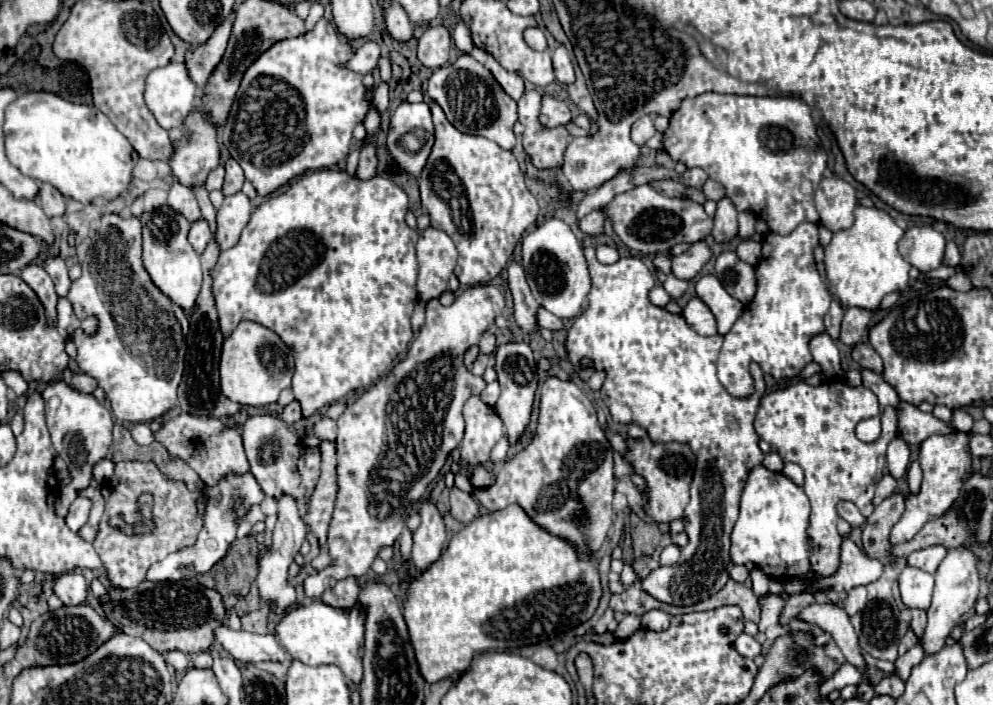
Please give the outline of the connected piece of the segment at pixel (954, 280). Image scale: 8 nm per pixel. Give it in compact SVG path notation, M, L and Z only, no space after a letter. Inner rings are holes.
M956 273L956 275L952 275L948 281L946 281L946 285L950 287L950 289L954 289L954 291L970 291L974 285L972 285L972 281L964 275L964 273Z

